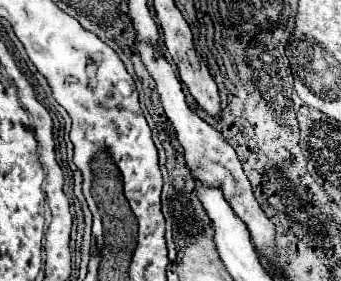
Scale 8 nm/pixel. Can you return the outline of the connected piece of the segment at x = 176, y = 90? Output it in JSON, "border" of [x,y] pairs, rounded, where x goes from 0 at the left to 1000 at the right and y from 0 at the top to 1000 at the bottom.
{"border":[[[399,142],[399,178],[405,178],[428,249],[440,256],[440,270],[457,292],[457,320],[469,335],[481,399],[487,399],[493,427],[504,434],[504,448],[516,463],[516,484],[522,484],[522,505],[534,512],[534,527],[545,541],[545,584],[581,619],[581,633],[592,633],[598,655],[651,669],[669,726],[721,790],[721,804],[733,819],[733,847],[739,847],[751,890],[762,904],[774,904],[792,932],[804,932],[804,918],[809,918],[804,797],[780,776],[780,762],[768,754],[762,726],[751,719],[751,705],[739,690],[739,662],[733,662],[733,648],[727,648],[727,633],[721,633],[721,619],[710,605],[710,584],[704,584],[686,527],[657,498],[657,484],[639,463],[628,463],[569,391],[557,391],[557,377],[545,370],[545,342],[534,327],[534,292],[522,285],[516,256],[504,249],[504,235],[481,206],[481,192],[469,192],[440,149],[405,149],[405,142]]]}

